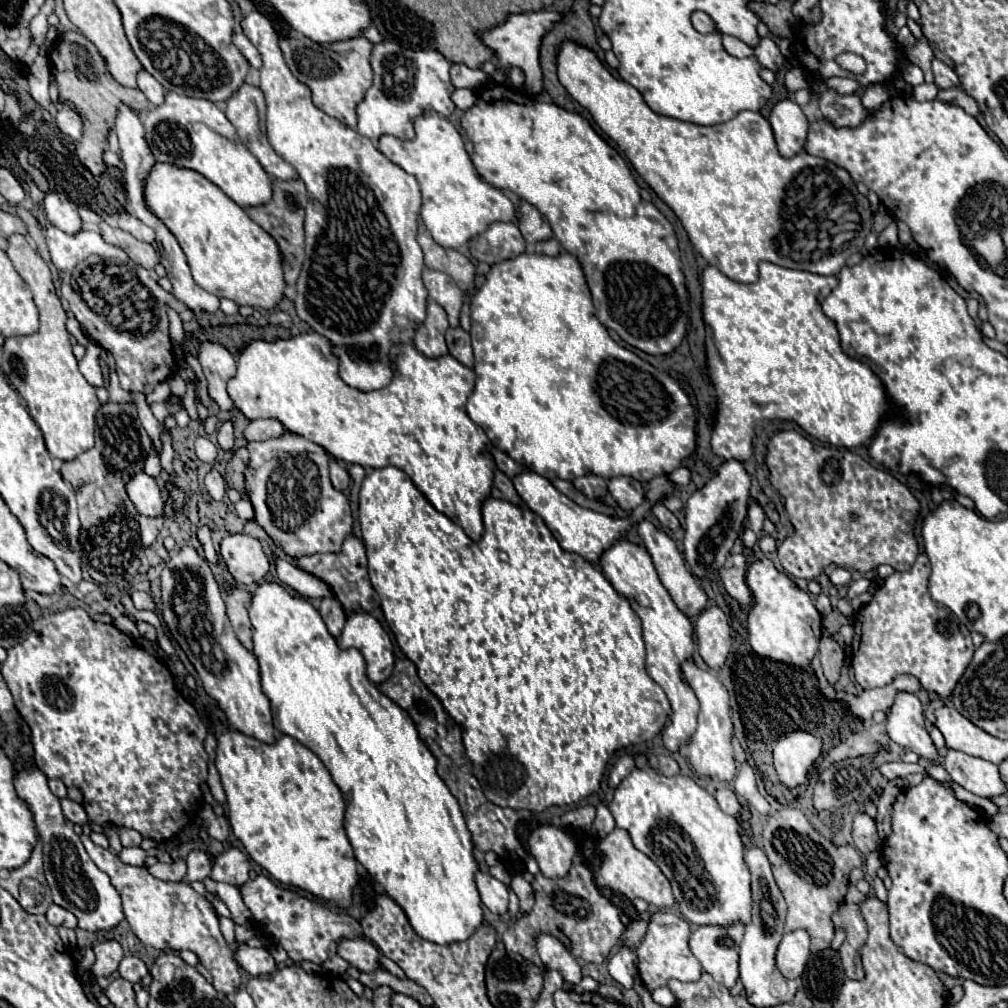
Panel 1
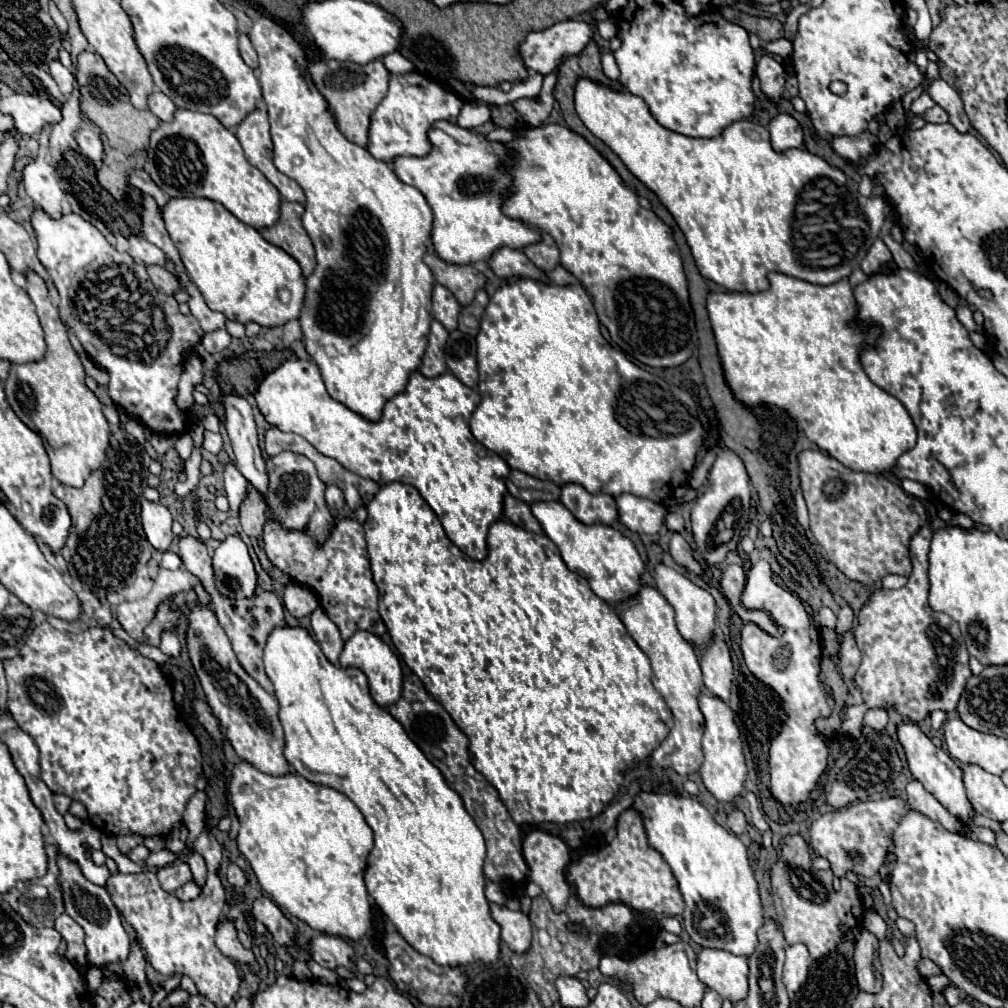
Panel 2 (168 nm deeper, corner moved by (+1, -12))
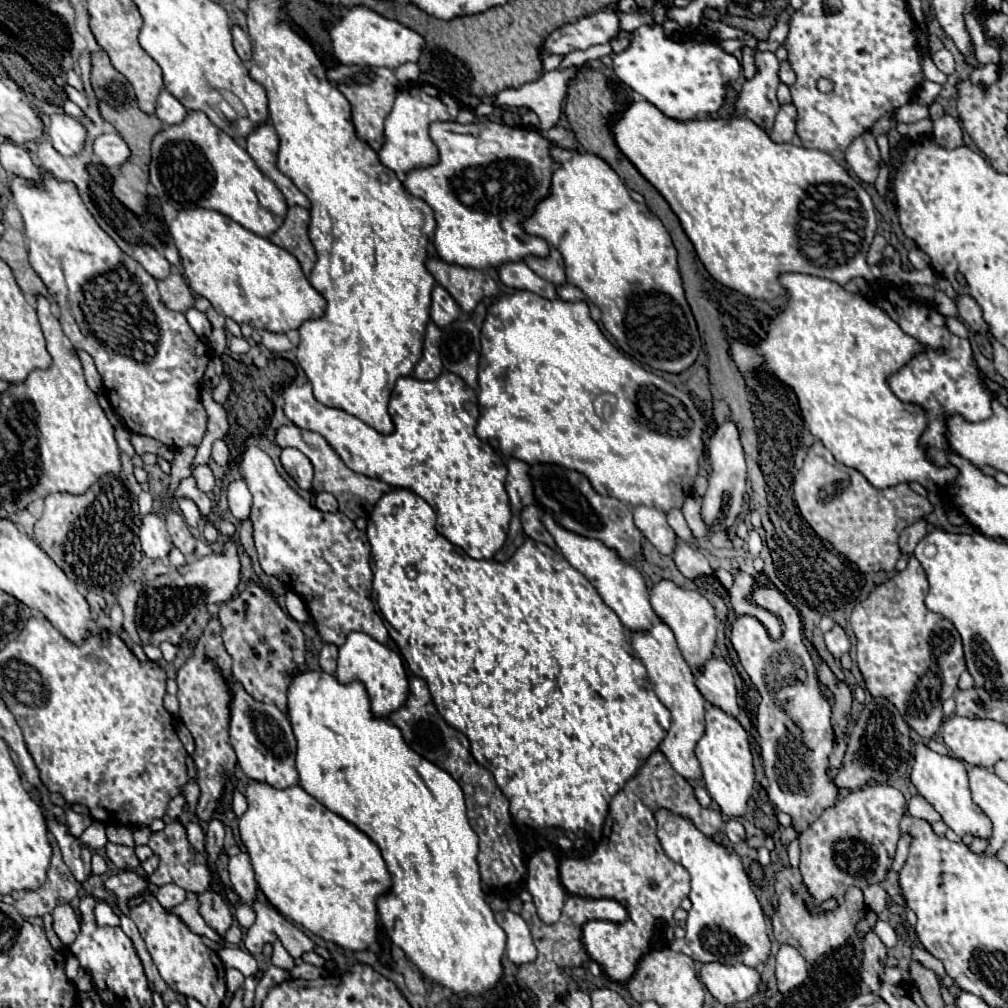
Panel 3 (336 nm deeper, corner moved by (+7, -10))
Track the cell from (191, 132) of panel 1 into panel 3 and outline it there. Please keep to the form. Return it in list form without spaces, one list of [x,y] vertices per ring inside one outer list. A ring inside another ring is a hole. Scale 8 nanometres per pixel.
[[[189,112],[181,124],[163,128],[153,138],[151,152],[151,184],[157,196],[175,210],[215,210],[263,238],[269,238],[283,224],[287,204],[281,190],[261,174],[247,150],[221,132],[203,112]]]

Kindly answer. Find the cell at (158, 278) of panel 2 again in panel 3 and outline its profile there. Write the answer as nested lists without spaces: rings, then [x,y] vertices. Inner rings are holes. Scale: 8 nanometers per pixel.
[[[171,274],[169,278],[159,280],[157,286],[159,286],[161,302],[165,302],[165,306],[169,310],[185,314],[189,308],[193,308],[195,296],[191,296],[189,286],[187,286],[187,282],[183,280],[181,274]]]

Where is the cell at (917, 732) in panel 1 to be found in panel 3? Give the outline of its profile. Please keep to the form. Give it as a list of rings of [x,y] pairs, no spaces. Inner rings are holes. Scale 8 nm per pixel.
[[[925,744],[915,746],[915,764],[911,772],[911,782],[919,790],[919,794],[941,814],[943,822],[957,836],[973,836],[973,838],[991,838],[991,820],[989,816],[973,802],[965,764],[953,756],[941,756],[929,750]]]

